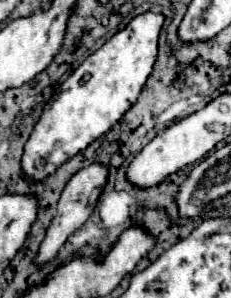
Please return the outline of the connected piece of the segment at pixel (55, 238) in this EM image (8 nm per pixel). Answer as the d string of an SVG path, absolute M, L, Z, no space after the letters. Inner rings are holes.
M94 163L94 165L90 165L90 167L80 169L80 171L68 181L68 185L64 187L62 197L60 197L60 201L58 201L58 211L56 211L56 215L54 215L54 219L52 219L48 231L46 231L44 241L40 243L40 249L38 249L36 259L34 259L34 263L36 263L38 267L42 267L42 265L54 261L54 257L58 255L58 251L62 249L62 245L66 243L66 239L68 239L76 229L80 229L80 227L86 223L86 219L92 215L92 211L94 211L94 207L96 207L96 203L98 203L98 195L102 193L102 189L104 189L104 185L106 185L106 177L108 177L106 167L100 165L100 163Z

